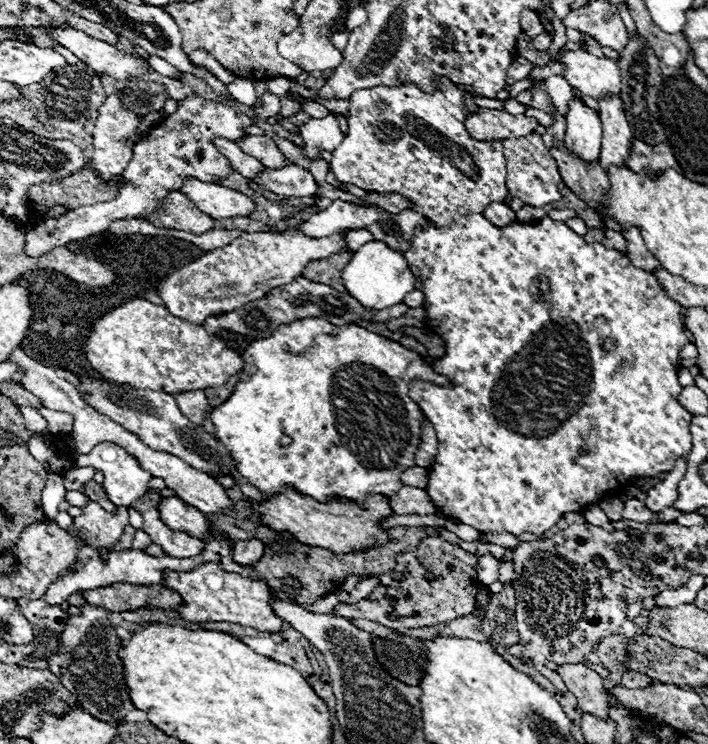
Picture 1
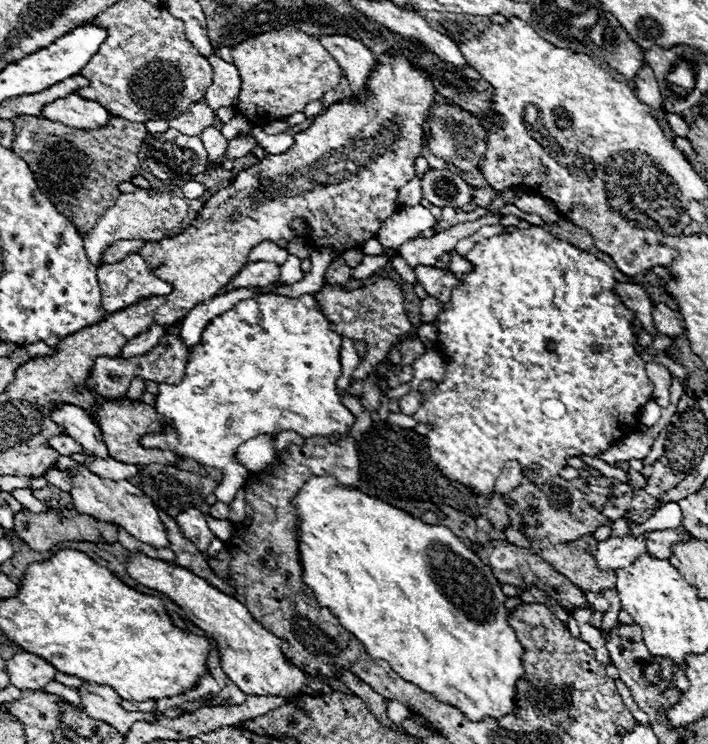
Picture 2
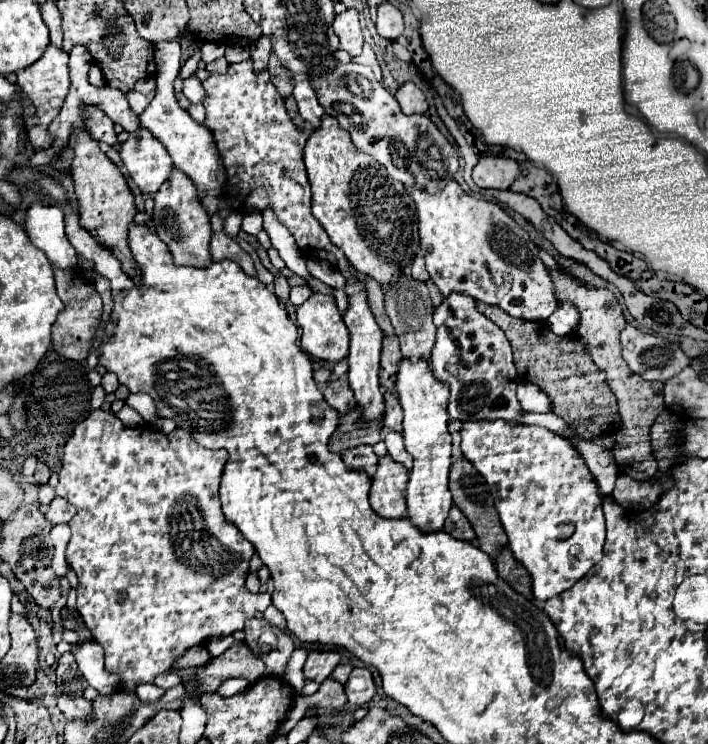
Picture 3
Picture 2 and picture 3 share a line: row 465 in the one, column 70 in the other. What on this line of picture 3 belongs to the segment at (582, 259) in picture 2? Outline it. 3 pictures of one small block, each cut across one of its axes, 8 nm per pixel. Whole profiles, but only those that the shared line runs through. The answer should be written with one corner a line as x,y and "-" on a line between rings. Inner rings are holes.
102,408
90,412
86,420
82,420
72,436
66,440
64,446
64,456
62,456
62,468
58,472
58,486
56,494
66,498
72,506
76,506
76,516
68,522
72,530
72,538
66,546
66,560
70,568
78,576
78,588
76,588
76,608
80,616
84,618
84,624
90,628
94,642
98,642
104,652
106,652
106,670
116,674
120,678
118,690
120,692
134,692
136,686
140,684
150,684
158,674
168,672
174,662
190,648
198,644
206,644
212,638
226,638
232,636
236,630
244,630
246,618
256,616
258,612
264,612
272,603
271,594
248,592
244,586
246,574
248,574
248,562
250,556
254,554
254,546
238,532
236,526
232,526
222,510
220,510
220,500
218,500
218,484
222,476
222,468
228,460
226,450
206,450
198,446
188,430
176,428
170,434
162,434
152,430
150,426
136,426
136,428
126,428
116,414
106,412

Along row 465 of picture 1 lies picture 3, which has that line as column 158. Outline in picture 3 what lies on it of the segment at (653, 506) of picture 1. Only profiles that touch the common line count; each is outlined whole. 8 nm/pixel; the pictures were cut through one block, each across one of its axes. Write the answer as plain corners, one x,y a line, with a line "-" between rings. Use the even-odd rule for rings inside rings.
166,672
166,674
162,674
162,676
156,678
156,684
158,684
160,688
164,688
164,690
168,690
168,688
180,684
180,682
182,682
182,678
180,678
178,672

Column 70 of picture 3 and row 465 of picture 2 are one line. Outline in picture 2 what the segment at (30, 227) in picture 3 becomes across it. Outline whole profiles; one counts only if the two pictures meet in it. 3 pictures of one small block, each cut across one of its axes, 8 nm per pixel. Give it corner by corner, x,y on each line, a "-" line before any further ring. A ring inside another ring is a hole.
258,436
258,440
248,440
246,444
242,444
242,448
238,448
238,460
242,460
242,464
248,470
260,472
270,464
270,458
276,456
272,444
274,440
268,436

